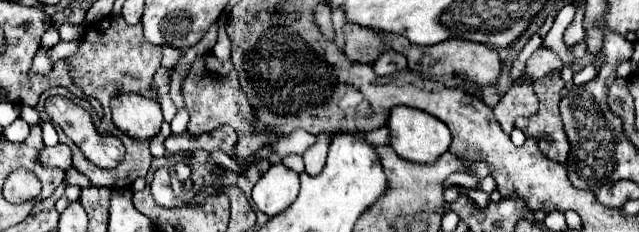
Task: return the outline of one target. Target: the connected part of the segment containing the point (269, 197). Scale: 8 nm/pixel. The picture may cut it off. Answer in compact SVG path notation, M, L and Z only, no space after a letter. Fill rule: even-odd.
M270 166L254 186L252 200L264 214L276 216L294 202L292 198L298 196L298 188L300 176L294 170L286 166Z

